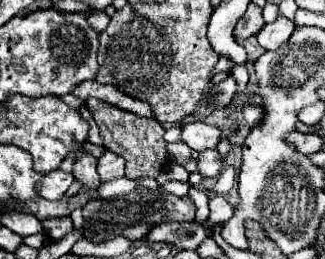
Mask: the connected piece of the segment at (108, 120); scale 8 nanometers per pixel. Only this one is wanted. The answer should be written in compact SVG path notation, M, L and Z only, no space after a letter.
M87 99L85 105L89 107L93 119L97 121L101 129L101 137L105 143L105 149L121 155L127 161L125 167L125 177L129 179L139 179L139 177L157 177L159 171L163 169L163 161L167 161L165 147L167 143L163 141L165 129L159 125L157 119L145 119L139 115L133 115L129 111L123 111L119 107L113 107L109 103L97 101L97 99Z

